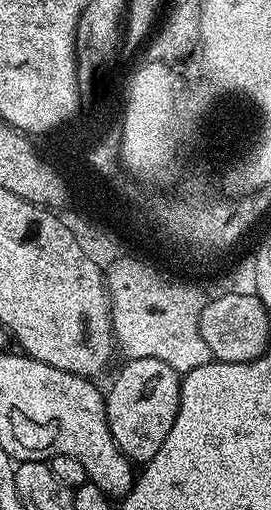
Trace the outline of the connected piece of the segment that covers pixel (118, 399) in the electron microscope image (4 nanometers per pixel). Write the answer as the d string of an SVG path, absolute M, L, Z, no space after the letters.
M157 357L127 359L124 364L116 373L111 388L105 391L109 433L113 433L113 441L125 458L132 464L142 465L161 449L161 441L165 441L169 429L173 429L179 408L181 375L165 361L157 361Z

